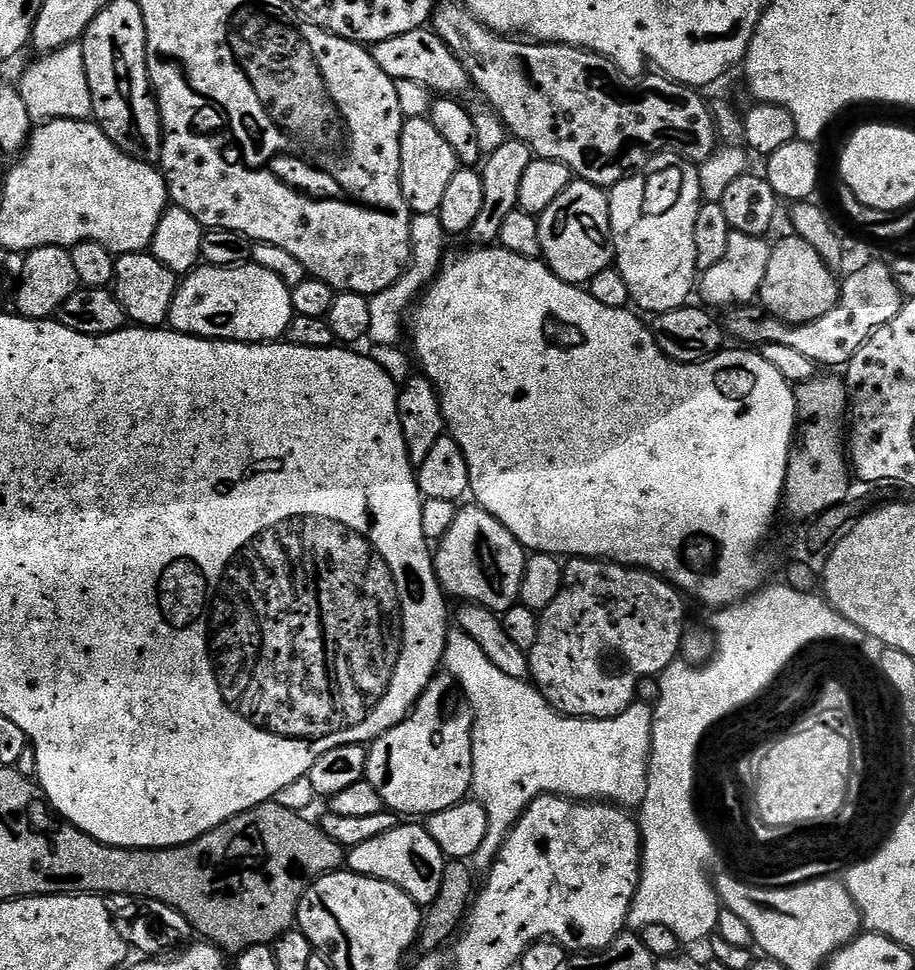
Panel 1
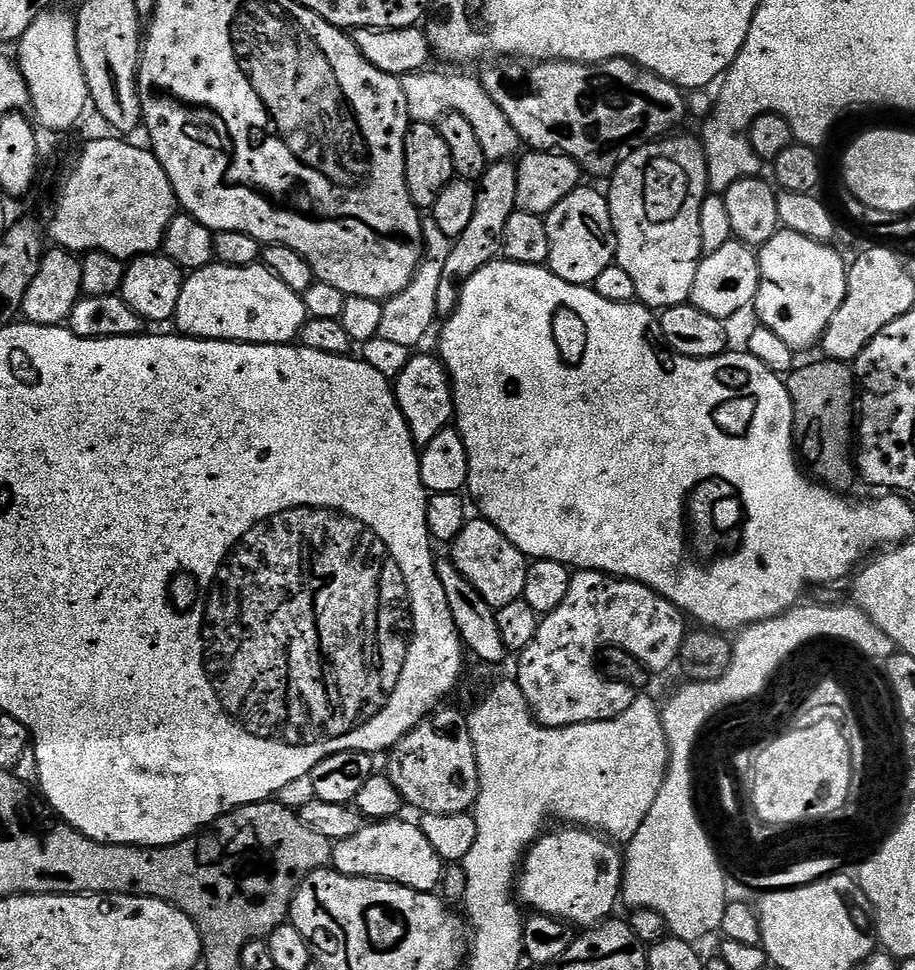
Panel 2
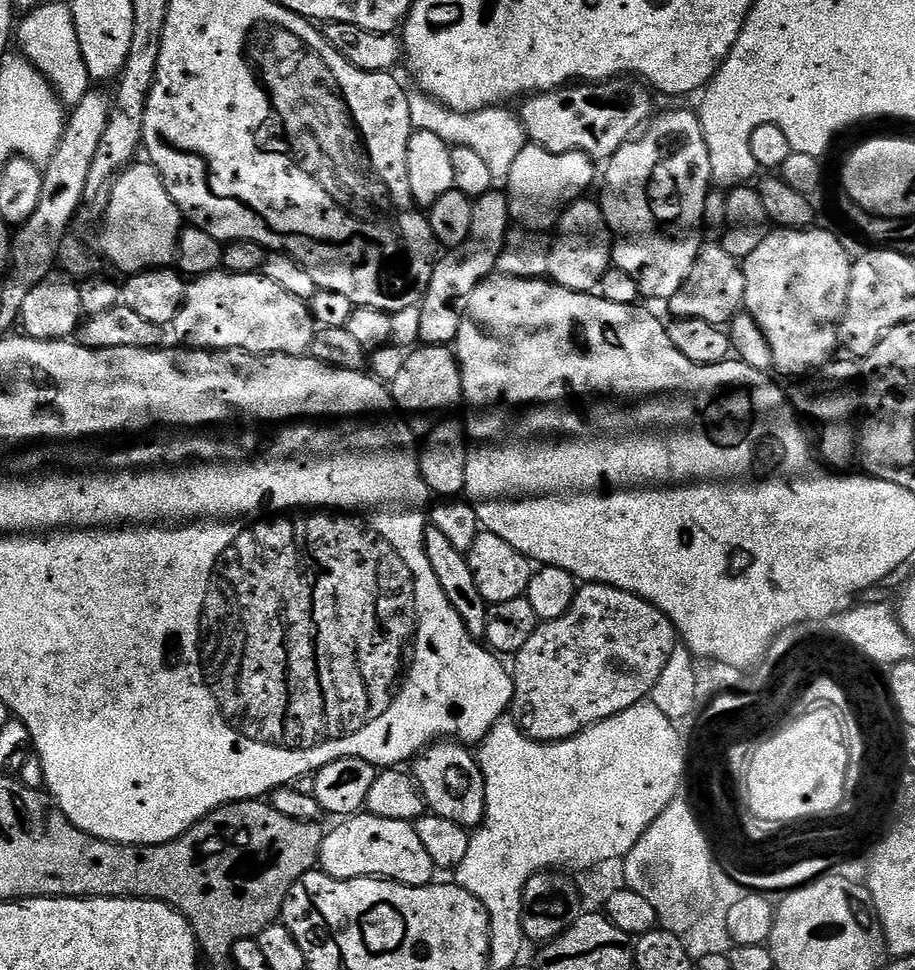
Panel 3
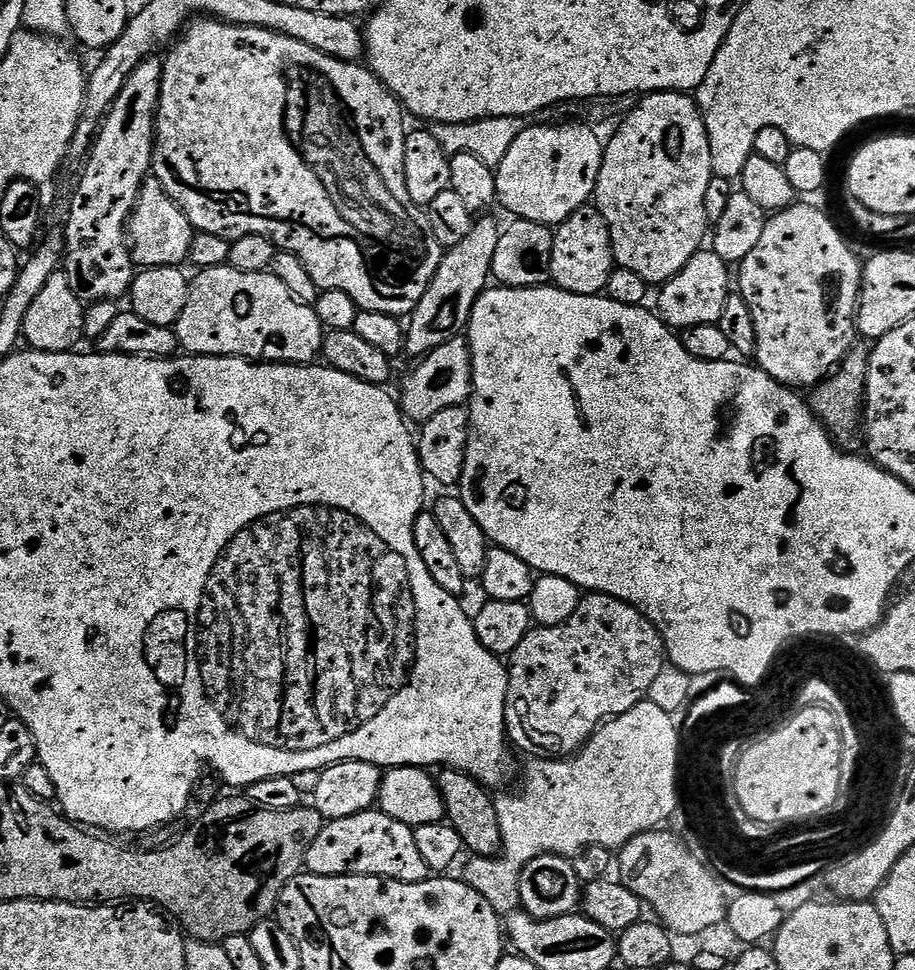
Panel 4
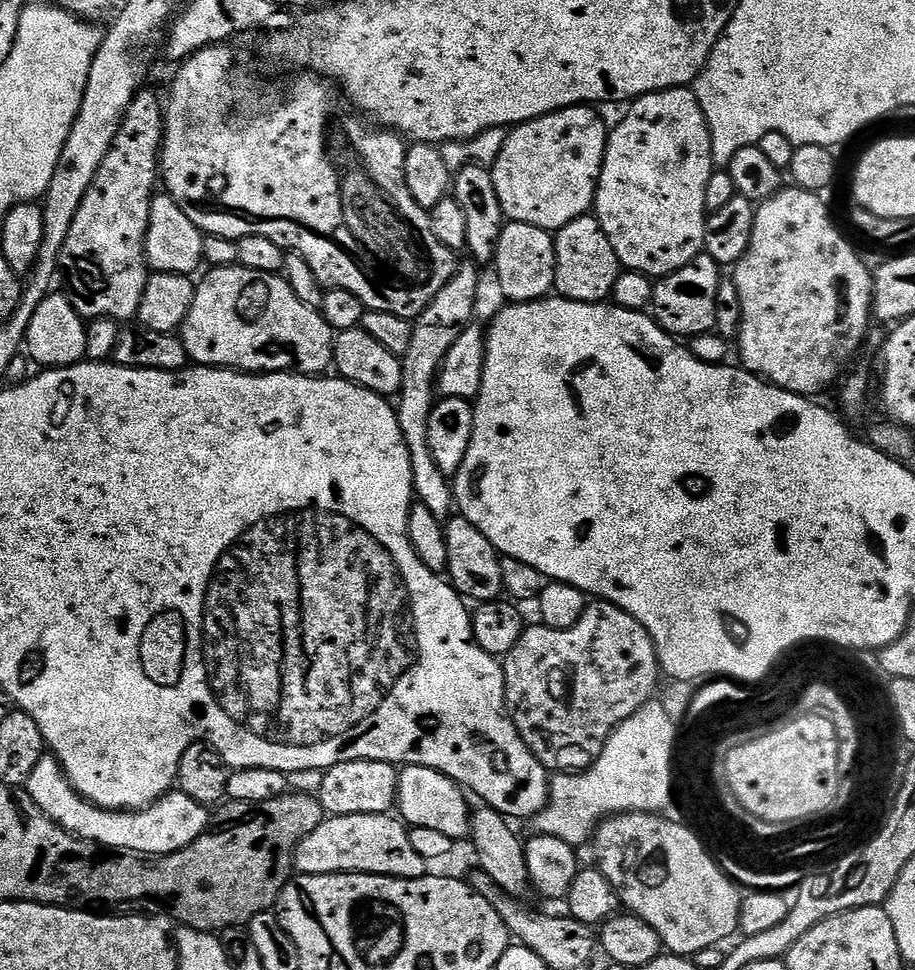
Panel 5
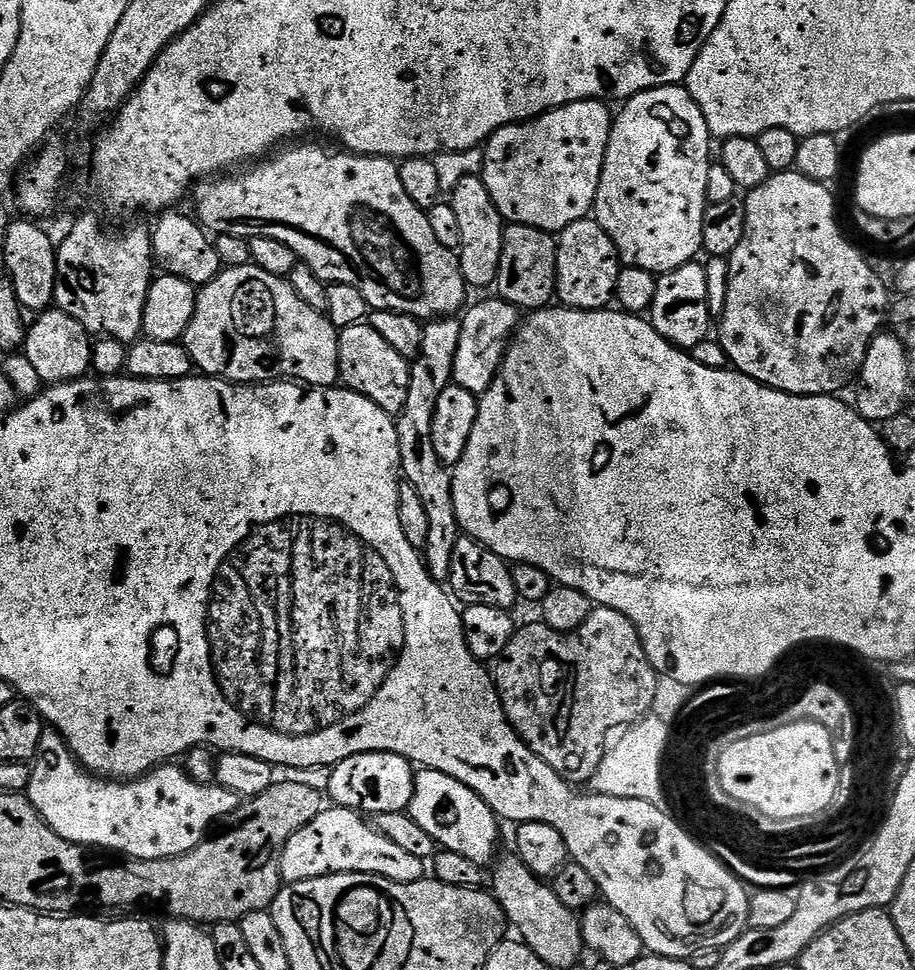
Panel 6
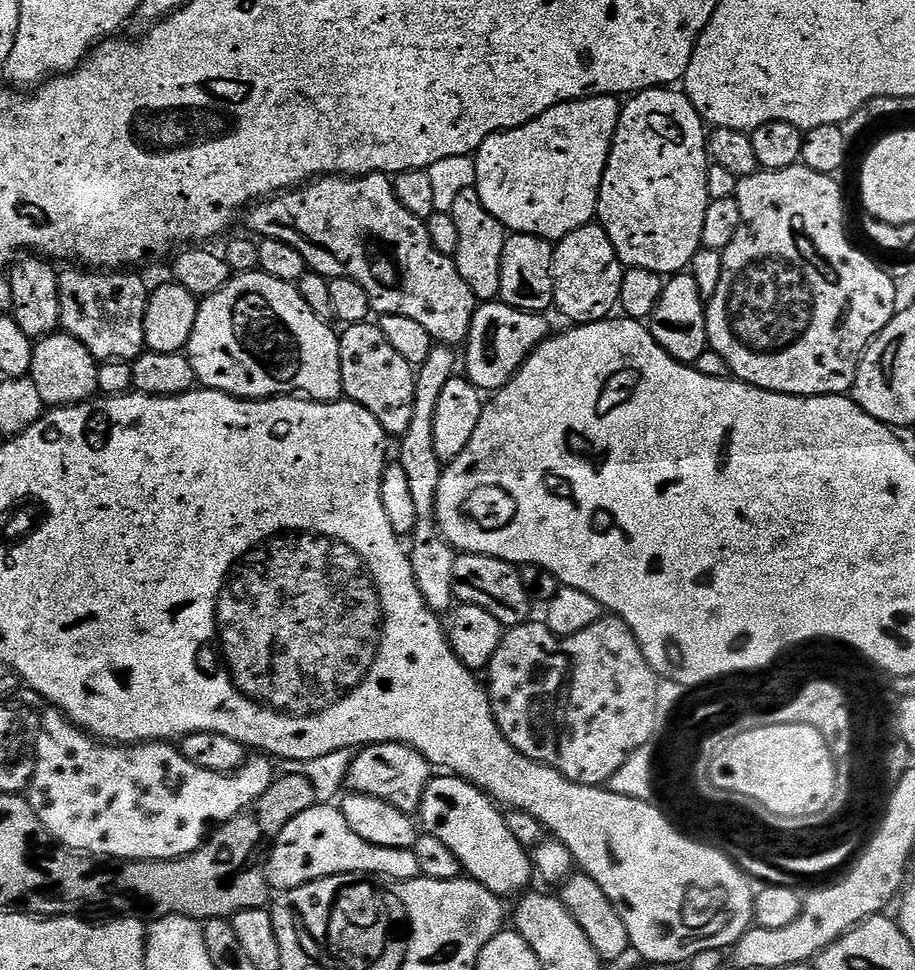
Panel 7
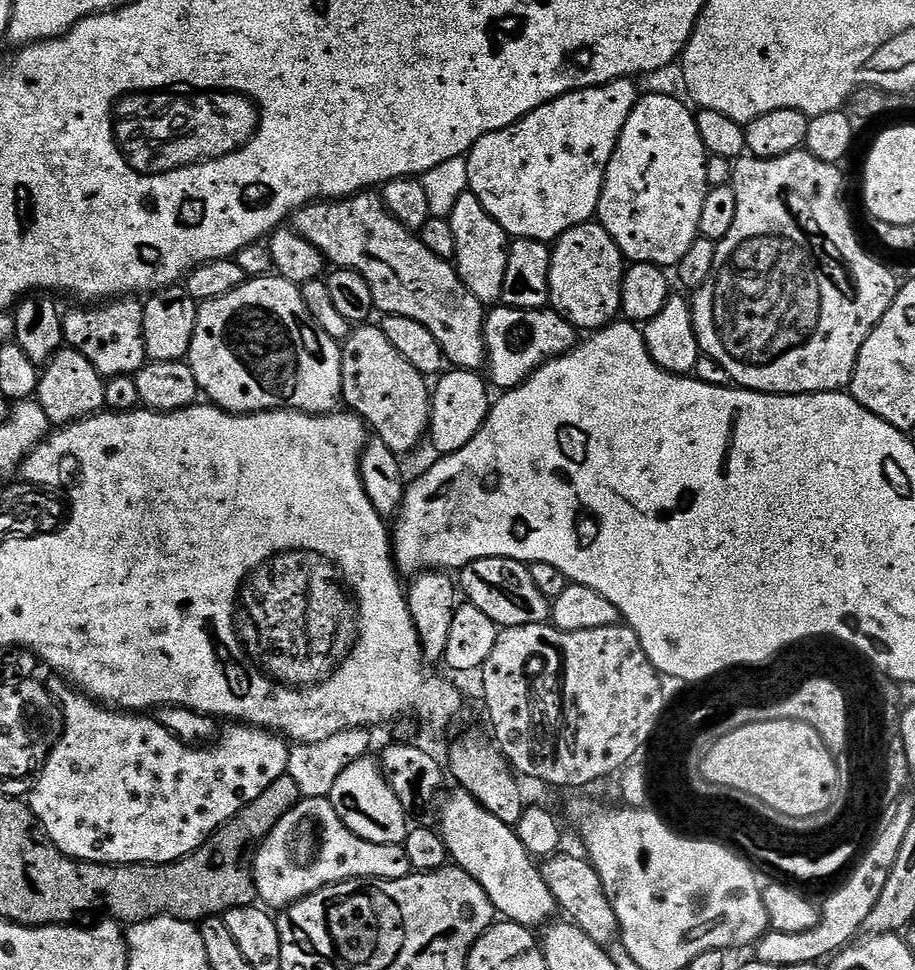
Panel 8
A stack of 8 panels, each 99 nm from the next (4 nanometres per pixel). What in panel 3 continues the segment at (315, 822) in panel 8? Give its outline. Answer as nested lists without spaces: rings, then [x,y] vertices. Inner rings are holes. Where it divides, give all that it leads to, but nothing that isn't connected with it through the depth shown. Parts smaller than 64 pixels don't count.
[[[357,814],[341,819],[337,824],[340,824],[337,828],[329,827],[325,831],[318,861],[319,871],[324,872],[330,878],[353,880],[374,876],[385,880],[397,880],[399,884],[406,886],[426,886],[433,883],[435,876],[432,875],[437,875],[438,872],[436,863],[430,858],[426,846],[422,846],[415,827],[409,821],[378,818],[371,814]]]

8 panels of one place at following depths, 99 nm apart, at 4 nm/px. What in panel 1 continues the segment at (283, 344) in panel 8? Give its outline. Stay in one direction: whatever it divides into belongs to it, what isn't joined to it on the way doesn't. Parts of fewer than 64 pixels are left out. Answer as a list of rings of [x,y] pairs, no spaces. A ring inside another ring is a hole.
[[[249,262],[243,264],[241,268],[213,268],[211,266],[197,266],[193,268],[191,272],[187,273],[179,281],[176,293],[172,299],[172,305],[168,311],[168,324],[171,331],[185,332],[187,336],[200,336],[203,340],[237,340],[240,344],[267,344],[279,341],[287,333],[293,315],[291,288],[285,286],[282,278],[277,278],[276,275],[270,274],[270,270],[262,270],[262,266]]]

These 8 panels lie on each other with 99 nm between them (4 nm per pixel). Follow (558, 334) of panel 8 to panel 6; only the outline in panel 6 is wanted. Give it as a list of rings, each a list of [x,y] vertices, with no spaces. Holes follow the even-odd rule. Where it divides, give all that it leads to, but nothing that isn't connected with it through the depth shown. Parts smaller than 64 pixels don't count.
[[[499,298],[484,300],[470,308],[463,313],[460,320],[462,338],[458,338],[458,354],[454,354],[452,379],[458,386],[482,394],[492,385],[502,366],[504,353],[508,351],[510,341],[522,323],[522,312]]]

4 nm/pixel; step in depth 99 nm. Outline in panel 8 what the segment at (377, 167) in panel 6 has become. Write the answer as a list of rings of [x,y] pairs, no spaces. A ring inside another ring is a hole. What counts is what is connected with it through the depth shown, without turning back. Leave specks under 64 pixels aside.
[[[365,190],[342,200],[318,200],[299,208],[290,224],[302,238],[322,250],[329,265],[352,268],[366,278],[377,313],[422,322],[438,338],[438,346],[449,365],[460,370],[485,367],[488,355],[484,341],[485,305],[470,294],[453,261],[430,254],[417,233],[394,218],[384,204],[383,195]]]

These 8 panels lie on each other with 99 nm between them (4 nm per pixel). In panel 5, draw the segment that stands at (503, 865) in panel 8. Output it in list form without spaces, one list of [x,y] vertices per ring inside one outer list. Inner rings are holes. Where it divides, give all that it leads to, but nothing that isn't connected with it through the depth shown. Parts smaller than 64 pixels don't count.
[[[409,764],[399,769],[396,804],[405,825],[413,828],[427,826],[430,830],[446,834],[446,838],[454,842],[460,842],[463,836],[465,839],[469,835],[472,826],[470,803],[468,804],[467,799],[469,800],[469,797],[465,789],[438,770],[417,764]]]

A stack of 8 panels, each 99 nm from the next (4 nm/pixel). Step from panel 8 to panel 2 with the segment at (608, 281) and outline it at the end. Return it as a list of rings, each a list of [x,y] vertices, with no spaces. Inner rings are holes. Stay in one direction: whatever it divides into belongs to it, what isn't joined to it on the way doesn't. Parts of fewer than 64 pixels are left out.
[[[577,186],[573,192],[566,194],[554,210],[550,210],[545,219],[546,234],[550,234],[550,254],[548,255],[547,267],[552,269],[553,274],[571,284],[595,285],[598,274],[606,270],[616,258],[616,235],[610,218],[610,206],[608,197],[603,191],[595,192],[592,188]]]

